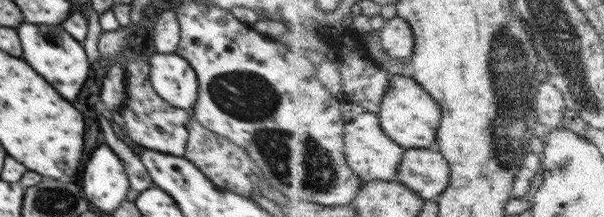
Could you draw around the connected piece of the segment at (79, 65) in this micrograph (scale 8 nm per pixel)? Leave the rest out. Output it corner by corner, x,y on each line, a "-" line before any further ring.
23,23
17,29
21,45
23,45
23,59
41,75
45,77
65,99
75,99
85,84
90,72
90,61
82,42
77,41
67,33
61,25
29,25

